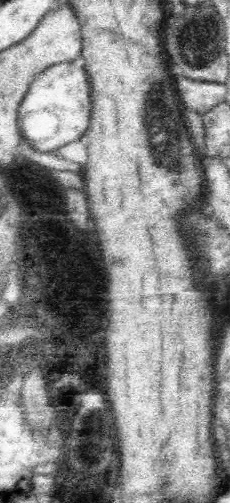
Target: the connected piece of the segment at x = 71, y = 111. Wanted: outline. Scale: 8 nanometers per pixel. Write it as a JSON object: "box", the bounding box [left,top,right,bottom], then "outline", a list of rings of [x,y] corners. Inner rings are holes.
{"box":[19,61,94,151],"outline":[[[73,61],[52,64],[33,80],[19,108],[19,124],[39,151],[52,151],[83,136],[93,114],[94,87],[87,69]]]}

